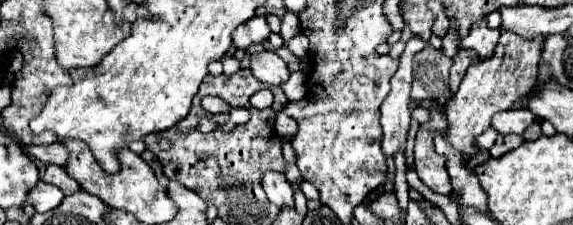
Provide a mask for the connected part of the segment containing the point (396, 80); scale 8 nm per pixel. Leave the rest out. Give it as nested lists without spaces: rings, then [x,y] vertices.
[[[418,36],[408,40],[404,54],[400,56],[400,66],[392,76],[392,90],[380,106],[380,124],[384,130],[382,152],[394,158],[394,154],[406,150],[406,134],[410,128],[410,86],[412,86],[412,62],[414,56],[426,46]]]

